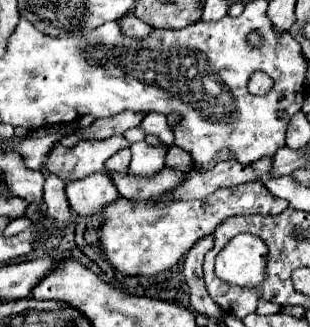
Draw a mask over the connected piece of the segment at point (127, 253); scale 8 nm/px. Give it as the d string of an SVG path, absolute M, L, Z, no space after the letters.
M243 183L237 187L225 187L207 195L199 201L167 203L167 205L147 205L143 201L131 203L119 199L107 205L103 211L103 225L97 229L99 249L109 261L109 265L129 277L155 277L169 271L177 261L193 247L197 239L215 231L215 227L231 215L277 215L287 209L285 199L275 197L263 183Z

